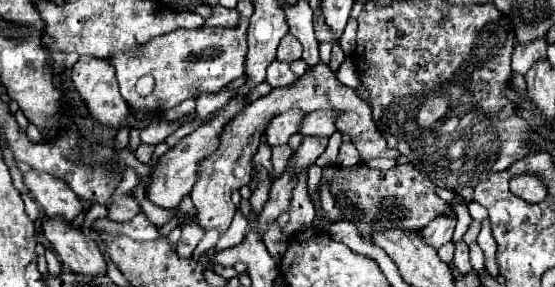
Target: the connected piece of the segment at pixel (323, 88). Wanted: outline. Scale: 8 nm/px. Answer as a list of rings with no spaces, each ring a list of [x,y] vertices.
[[[318,62],[316,66],[306,70],[306,74],[300,76],[294,84],[284,86],[284,88],[274,88],[270,94],[266,94],[266,96],[254,100],[252,104],[248,104],[244,108],[244,112],[240,112],[238,116],[234,116],[226,124],[226,128],[224,128],[224,132],[220,136],[218,152],[214,152],[210,158],[206,158],[200,164],[200,178],[198,178],[198,182],[194,184],[194,188],[190,192],[200,228],[204,228],[204,230],[218,228],[220,232],[224,232],[230,226],[230,222],[232,222],[232,218],[236,214],[236,206],[232,204],[230,194],[236,188],[246,186],[250,182],[252,156],[258,150],[260,136],[262,136],[264,128],[280,112],[286,112],[286,110],[292,110],[292,108],[300,108],[304,112],[342,110],[336,116],[336,130],[340,134],[346,134],[346,136],[352,138],[352,144],[358,148],[364,162],[372,160],[372,158],[382,158],[382,156],[384,158],[400,158],[400,154],[396,150],[386,146],[386,140],[376,130],[376,124],[372,122],[372,116],[370,116],[370,106],[352,88],[338,82],[328,64]]]

